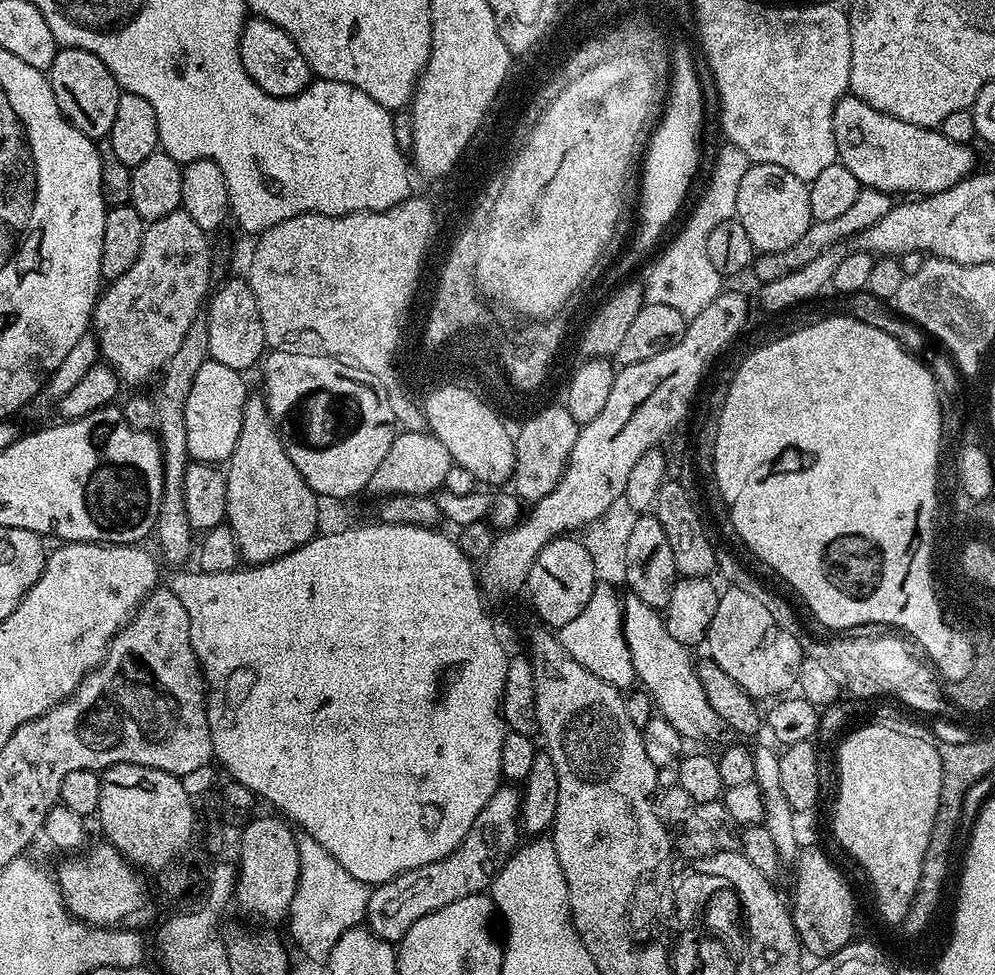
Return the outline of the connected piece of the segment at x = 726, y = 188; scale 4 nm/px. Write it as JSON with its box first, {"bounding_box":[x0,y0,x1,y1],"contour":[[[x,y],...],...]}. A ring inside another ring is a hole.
{"bounding_box":[646,143,749,318],"contour":[[[725,143],[724,149],[716,156],[712,164],[712,173],[708,176],[708,185],[700,196],[700,201],[692,208],[688,221],[680,228],[680,233],[669,242],[661,254],[660,260],[652,264],[648,272],[648,284],[646,283],[647,303],[658,306],[671,306],[678,310],[685,318],[691,318],[702,314],[714,298],[718,298],[722,291],[722,275],[710,262],[706,245],[709,235],[722,222],[733,219],[738,206],[738,185],[746,174],[749,158],[738,146]]]}

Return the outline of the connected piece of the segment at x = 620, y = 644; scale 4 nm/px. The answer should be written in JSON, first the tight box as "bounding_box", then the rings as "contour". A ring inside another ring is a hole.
{"bounding_box":[558,583,636,690],"contour":[[[597,583],[594,594],[590,594],[590,602],[571,622],[558,629],[560,644],[590,674],[598,674],[602,682],[610,682],[615,688],[628,690],[633,687],[636,680],[636,671],[630,658],[630,650],[626,646],[624,637],[624,606],[621,593],[613,585]]]}

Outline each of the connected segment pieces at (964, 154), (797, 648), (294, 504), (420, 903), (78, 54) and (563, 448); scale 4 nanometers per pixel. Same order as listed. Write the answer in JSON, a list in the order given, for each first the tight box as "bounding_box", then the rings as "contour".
[{"bounding_box":[834,94,977,196],"contour":[[[845,94],[838,102],[838,106],[834,110],[834,142],[836,143],[836,154],[839,163],[846,166],[846,170],[850,170],[850,174],[854,174],[854,178],[858,178],[858,182],[865,188],[874,188],[882,190],[889,194],[897,194],[896,192],[908,192],[904,194],[919,194],[920,196],[932,196],[935,192],[942,190],[950,190],[958,182],[962,182],[968,176],[973,175],[977,171],[976,156],[971,151],[969,145],[959,144],[958,142],[950,142],[950,138],[946,138],[935,128],[923,128],[922,126],[914,126],[910,122],[902,122],[902,118],[894,118],[890,114],[882,114],[878,110],[874,110],[874,106],[866,106],[866,102],[862,102],[862,98],[851,94]]]},{"bounding_box":[706,586,805,698],"contour":[[[733,586],[726,588],[720,592],[718,610],[714,610],[714,622],[710,622],[706,637],[707,655],[753,698],[776,698],[795,689],[805,658],[801,637],[778,626],[769,605],[760,601],[754,591]]]},{"bounding_box":[226,395,320,565],"contour":[[[249,395],[242,410],[242,430],[238,430],[238,446],[234,446],[234,454],[226,461],[226,475],[226,523],[238,542],[240,559],[245,565],[268,564],[298,550],[317,535],[316,523],[320,520],[320,508],[316,505],[318,497],[306,478],[298,474],[298,466],[290,462],[290,454],[286,454],[280,441],[263,395]]]},{"bounding_box":[367,786,522,942],"contour":[[[501,786],[482,806],[482,814],[474,818],[474,826],[462,838],[462,842],[446,858],[433,864],[418,866],[409,872],[403,872],[384,884],[375,885],[368,894],[367,927],[378,938],[389,942],[399,942],[426,914],[450,906],[458,898],[484,892],[499,874],[502,866],[516,851],[522,840],[520,827],[520,801],[522,792],[516,786]]]},{"bounding_box":[47,47,122,142],"contour":[[[61,47],[54,54],[54,62],[47,70],[47,78],[54,90],[58,110],[77,128],[83,136],[100,142],[114,126],[114,114],[118,111],[118,98],[122,91],[120,83],[106,70],[102,58],[90,54],[90,50]]]},{"bounding_box":[510,411,581,502],"contour":[[[568,411],[544,412],[544,415],[532,421],[532,424],[528,423],[520,436],[517,469],[512,472],[510,481],[515,495],[519,496],[521,501],[535,502],[546,498],[546,494],[550,494],[550,490],[558,486],[580,430],[581,425],[576,423]]]}]

